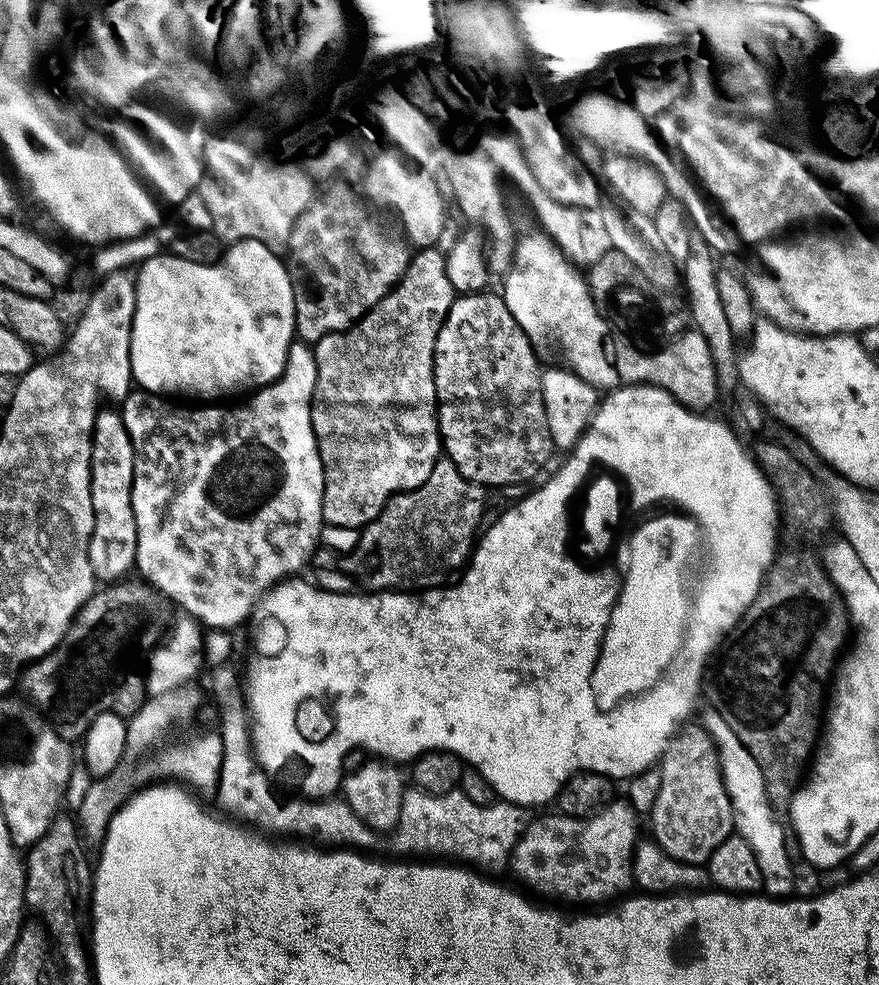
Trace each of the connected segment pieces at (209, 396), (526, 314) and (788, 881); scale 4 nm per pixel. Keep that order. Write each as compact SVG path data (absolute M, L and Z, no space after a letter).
M237 240L225 251L224 255L214 264L199 264L186 258L178 258L171 254L151 256L139 265L136 277L136 305L134 306L134 322L132 323L132 341L128 357L132 363L132 380L143 391L167 394L172 398L192 398L200 402L216 402L220 396L232 396L235 392L251 393L266 384L272 384L283 374L288 357L288 348L296 336L296 311L294 310L294 290L292 277L287 263L284 264L275 256L273 249L261 240Z
M536 230L521 238L502 289L510 314L522 318L529 340L536 342L539 336L553 336L560 343L563 363L569 369L574 367L574 360L582 360L584 356L592 360L600 354L602 346L598 338L602 338L608 324L594 302L585 273L579 270L545 231Z
M709 710L702 717L702 723L718 750L726 794L730 798L732 807L732 827L735 835L741 836L746 842L746 846L750 846L750 850L754 850L758 870L762 870L761 889L769 896L791 897L788 888L798 877L798 871L792 865L795 864L794 857L788 853L786 846L785 821L783 824L780 821L783 819L770 806L770 798L766 794L766 782L762 778L762 770L758 770L758 762L754 762L750 750L746 750L746 746L742 746L742 742L738 742L738 734L734 734L734 730L730 730L730 726L726 726L726 718L722 718L720 712Z

